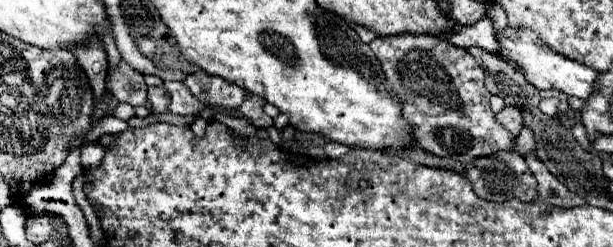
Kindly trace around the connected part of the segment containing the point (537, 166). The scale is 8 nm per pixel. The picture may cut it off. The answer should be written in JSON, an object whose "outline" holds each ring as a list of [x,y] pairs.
{"outline":[[[534,151],[526,153],[524,155],[526,159],[526,165],[530,169],[530,173],[536,177],[538,181],[538,199],[540,203],[544,205],[554,205],[554,207],[564,207],[564,209],[570,209],[570,207],[578,207],[584,203],[582,197],[578,197],[576,193],[570,193],[548,169],[546,165],[536,157]]]}

